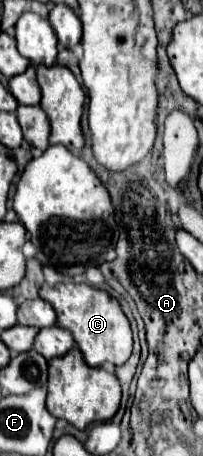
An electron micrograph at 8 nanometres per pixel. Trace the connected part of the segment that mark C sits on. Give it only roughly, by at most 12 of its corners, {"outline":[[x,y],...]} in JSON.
{"outline":[[86,283],[38,293],[90,367],[122,365],[132,329],[120,303]]}

